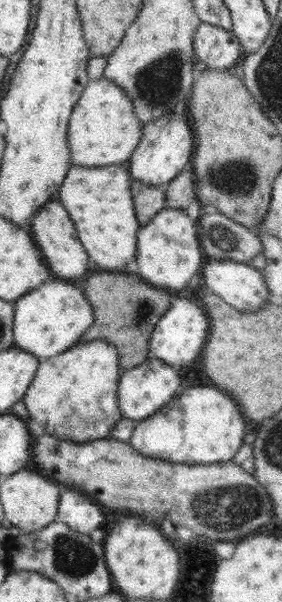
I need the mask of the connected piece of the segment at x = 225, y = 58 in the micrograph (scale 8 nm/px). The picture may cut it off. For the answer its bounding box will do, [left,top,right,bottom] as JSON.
[193,23,240,70]

